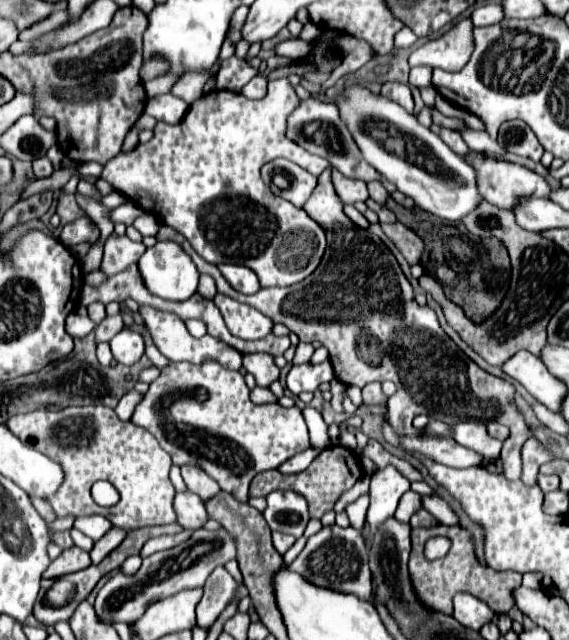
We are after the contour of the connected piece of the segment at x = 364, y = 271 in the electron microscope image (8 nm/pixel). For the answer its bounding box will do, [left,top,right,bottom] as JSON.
[157,167,533,479]

